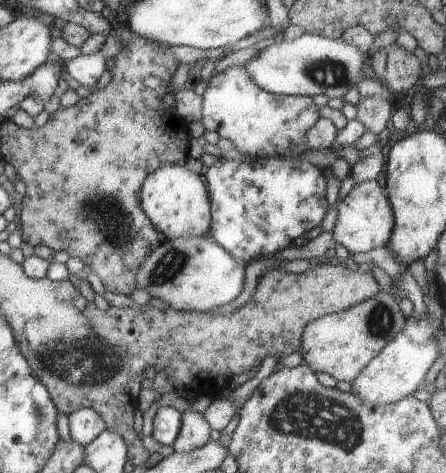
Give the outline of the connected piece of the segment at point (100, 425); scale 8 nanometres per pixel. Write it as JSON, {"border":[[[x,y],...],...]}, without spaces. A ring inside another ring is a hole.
{"border":[[[78,408],[70,414],[70,436],[76,444],[86,447],[104,430],[104,420],[90,408]]]}

